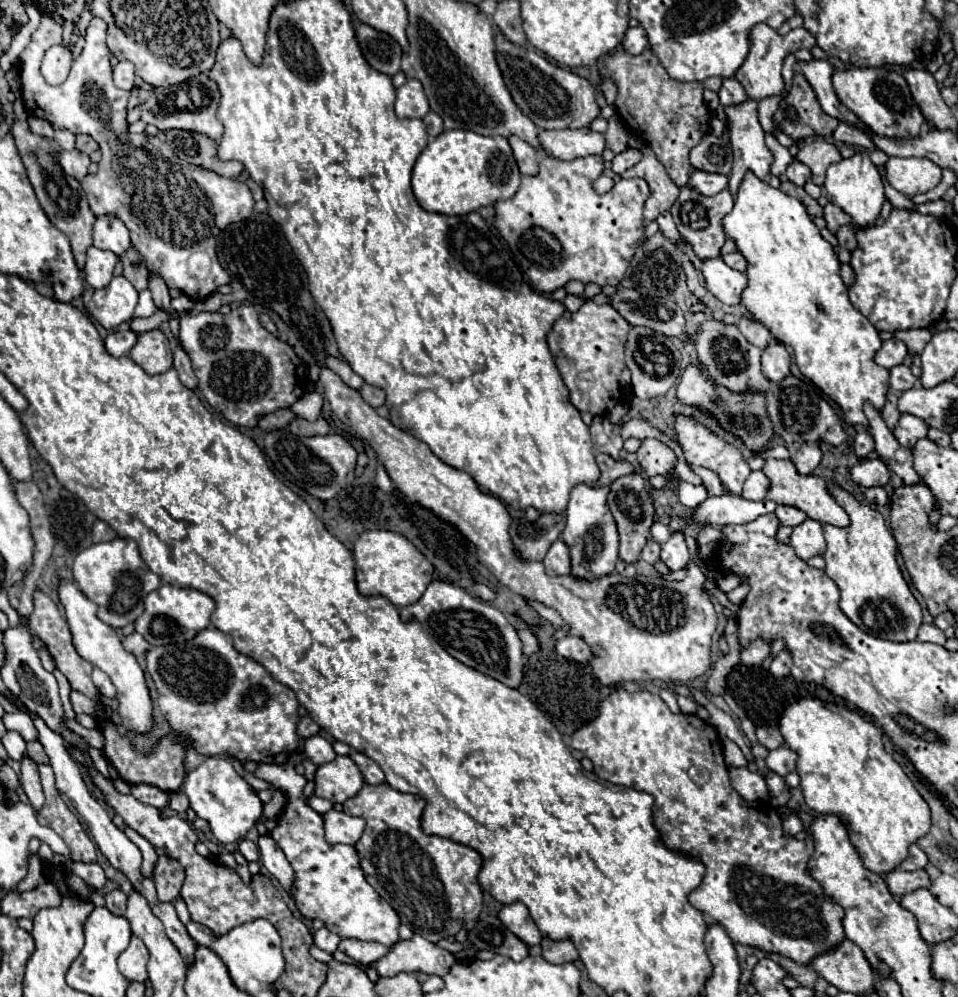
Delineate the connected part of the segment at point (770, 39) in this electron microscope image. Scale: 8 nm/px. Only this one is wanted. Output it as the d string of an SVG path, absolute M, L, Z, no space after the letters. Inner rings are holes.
M759 23L753 27L751 31L751 49L749 55L745 59L745 63L737 69L735 79L743 85L743 89L747 91L747 95L755 101L761 101L765 97L773 97L773 95L781 95L783 93L783 77L781 77L781 67L787 55L795 53L797 49L813 49L815 47L815 37L801 29L793 29L787 35L779 35L775 29L771 29L765 23Z

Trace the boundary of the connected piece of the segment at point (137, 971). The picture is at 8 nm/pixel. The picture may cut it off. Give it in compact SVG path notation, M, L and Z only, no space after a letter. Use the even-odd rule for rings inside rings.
M131 937L129 947L119 955L119 971L129 979L129 981L147 981L147 961L149 953L147 947L139 937Z

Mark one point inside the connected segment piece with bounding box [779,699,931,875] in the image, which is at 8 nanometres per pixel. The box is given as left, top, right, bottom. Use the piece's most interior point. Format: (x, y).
(843, 767)

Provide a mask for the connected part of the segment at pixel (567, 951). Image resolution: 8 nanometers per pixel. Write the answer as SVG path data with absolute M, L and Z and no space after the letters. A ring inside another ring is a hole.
M543 937L541 947L543 947L543 957L549 963L567 963L567 961L579 959L579 951L567 939L565 941L551 941L549 937Z

